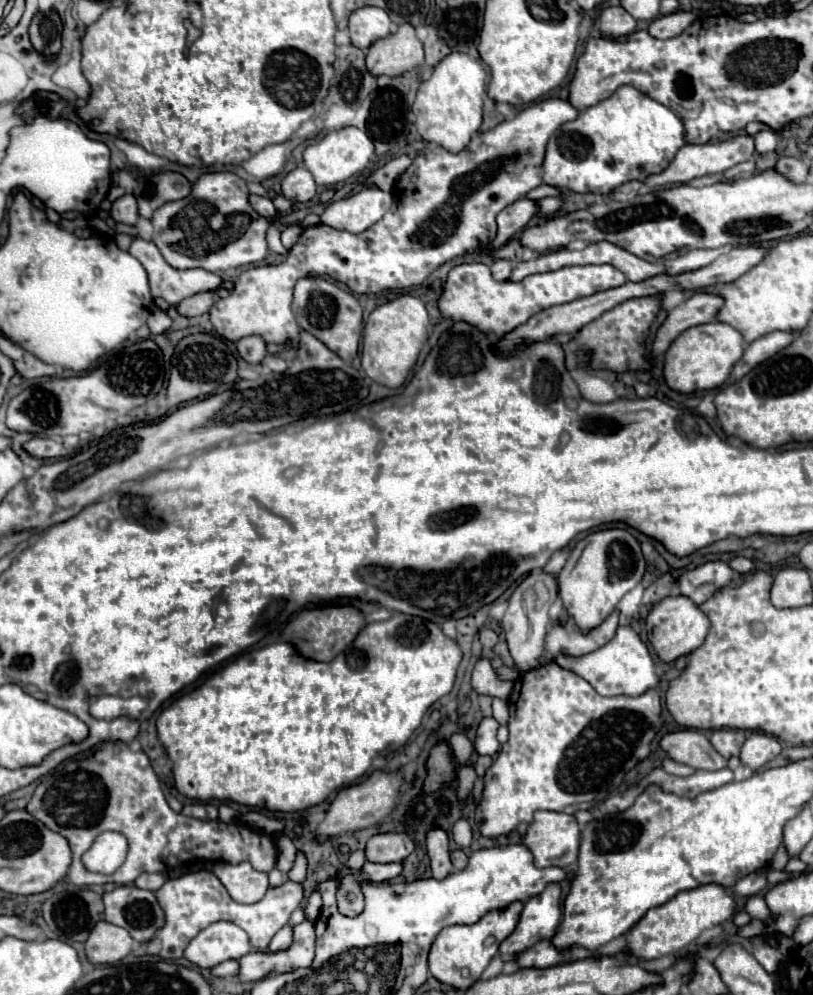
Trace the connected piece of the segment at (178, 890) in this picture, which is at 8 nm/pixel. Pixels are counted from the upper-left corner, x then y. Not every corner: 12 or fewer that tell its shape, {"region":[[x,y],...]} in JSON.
{"region":[[208,871],[156,891],[166,925],[134,955],[178,961],[214,921],[236,923],[254,949],[300,907],[286,881],[256,905],[240,905]]}

